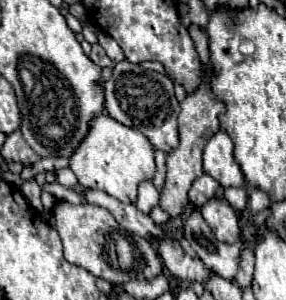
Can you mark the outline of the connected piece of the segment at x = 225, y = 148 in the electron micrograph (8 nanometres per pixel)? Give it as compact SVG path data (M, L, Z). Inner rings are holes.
M222 130L216 132L204 148L204 172L210 174L214 180L218 180L224 188L246 184L240 166L234 162L232 150L234 144L230 136Z

